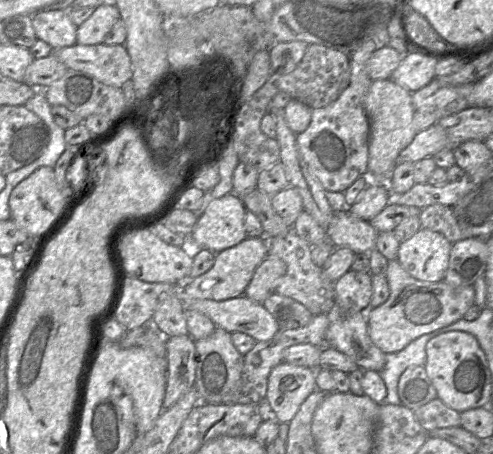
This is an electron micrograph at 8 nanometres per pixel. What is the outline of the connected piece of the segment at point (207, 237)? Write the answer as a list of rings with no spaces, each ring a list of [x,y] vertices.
[[[233,192],[213,200],[198,218],[187,241],[214,253],[238,245],[247,237],[245,211],[242,198]]]

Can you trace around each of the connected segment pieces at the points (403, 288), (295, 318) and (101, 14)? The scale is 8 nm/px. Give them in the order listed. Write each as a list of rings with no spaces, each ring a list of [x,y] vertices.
[[[398,259],[389,260],[386,279],[390,290],[388,299],[367,311],[369,336],[385,354],[399,352],[416,338],[463,319],[466,311],[474,305],[473,285],[453,287],[445,281],[415,279],[404,270]]]
[[[272,293],[262,305],[273,316],[280,331],[302,328],[314,317],[301,303],[277,293]]]
[[[102,4],[77,27],[76,44],[96,45],[103,43],[105,36],[120,19],[116,5]]]

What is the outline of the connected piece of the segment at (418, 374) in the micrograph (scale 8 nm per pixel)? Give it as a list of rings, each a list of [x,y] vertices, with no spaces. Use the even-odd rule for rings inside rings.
[[[424,366],[408,367],[399,378],[397,391],[401,404],[412,411],[437,398]]]

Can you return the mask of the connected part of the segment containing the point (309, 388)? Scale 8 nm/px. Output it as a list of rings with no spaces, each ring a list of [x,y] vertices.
[[[281,362],[268,377],[265,401],[274,419],[279,423],[289,423],[301,404],[314,392],[316,371],[311,368]]]

